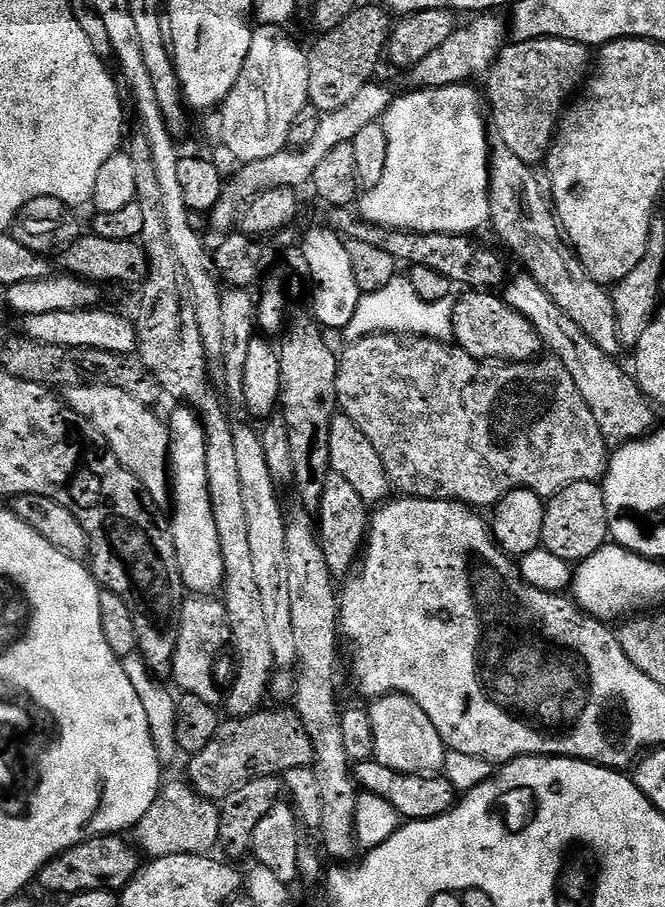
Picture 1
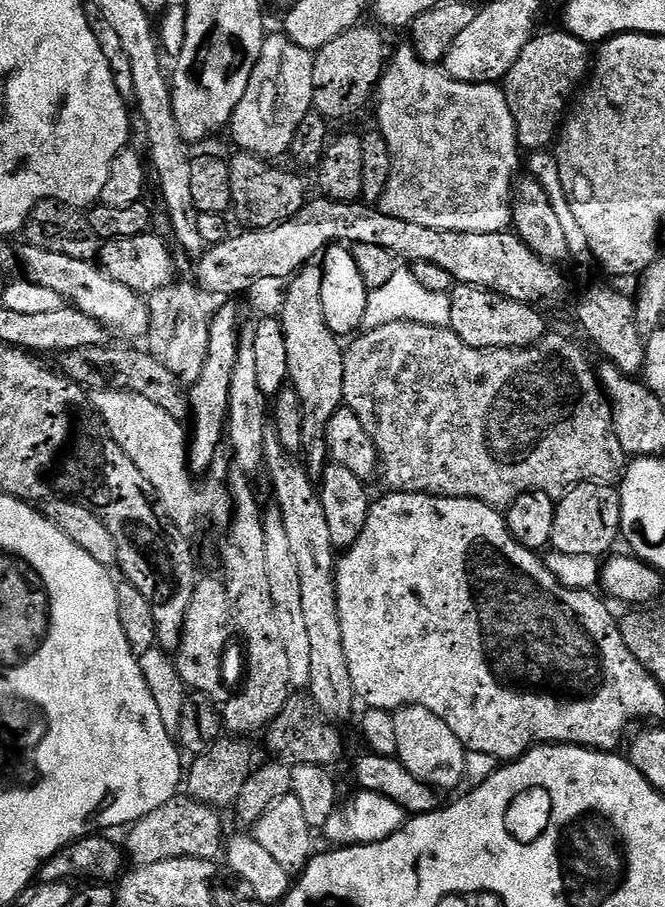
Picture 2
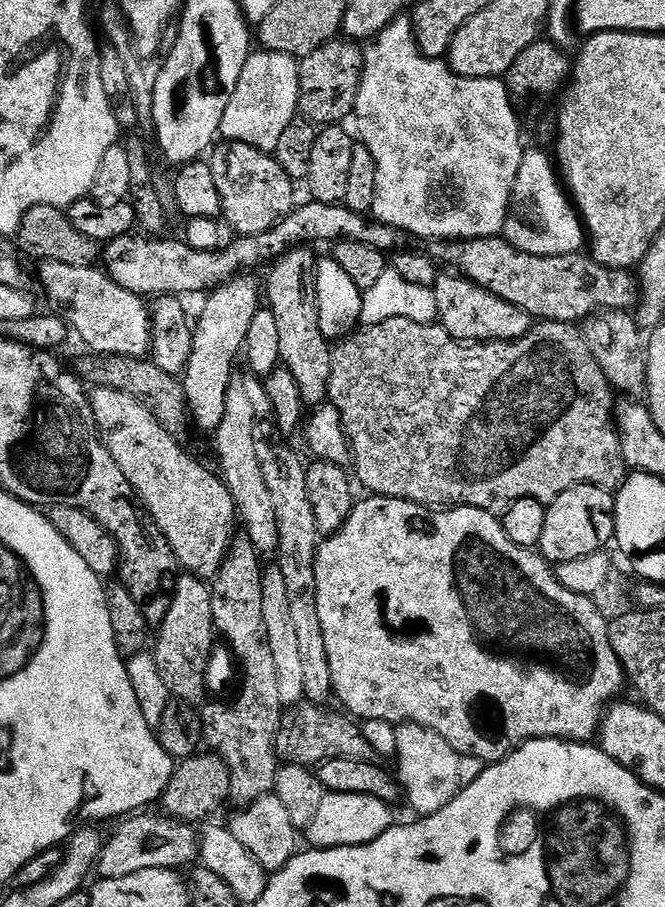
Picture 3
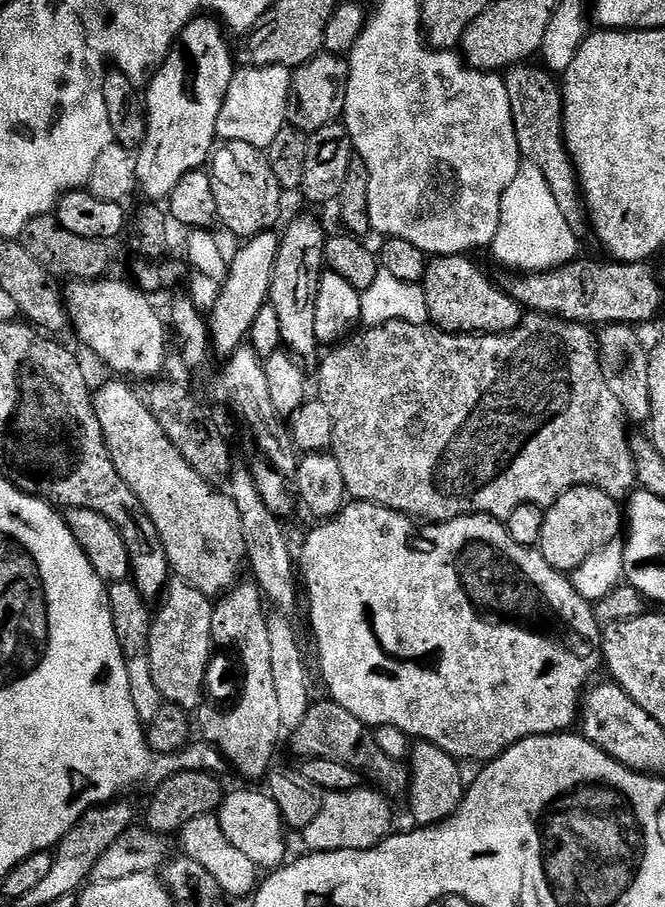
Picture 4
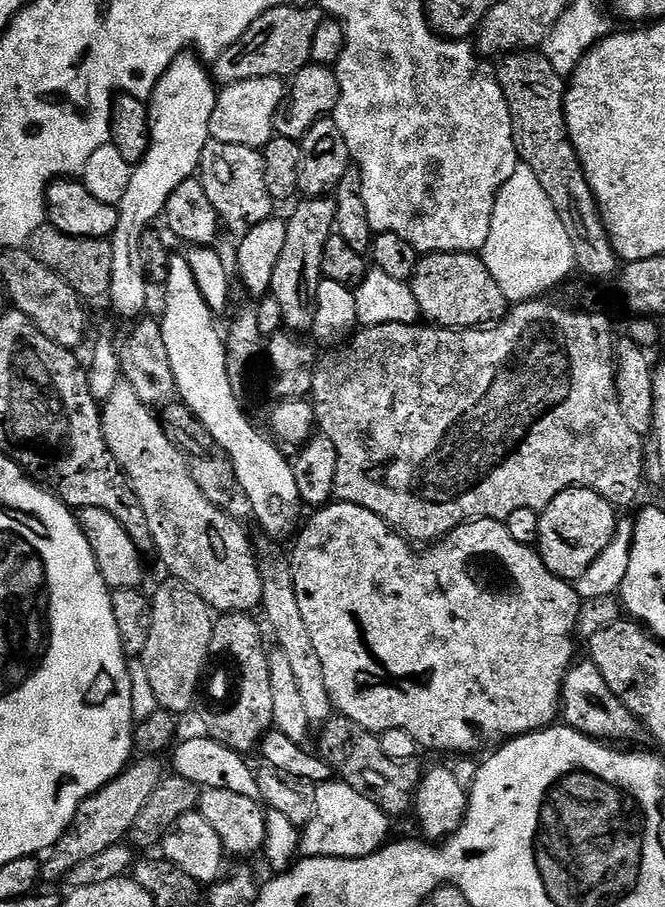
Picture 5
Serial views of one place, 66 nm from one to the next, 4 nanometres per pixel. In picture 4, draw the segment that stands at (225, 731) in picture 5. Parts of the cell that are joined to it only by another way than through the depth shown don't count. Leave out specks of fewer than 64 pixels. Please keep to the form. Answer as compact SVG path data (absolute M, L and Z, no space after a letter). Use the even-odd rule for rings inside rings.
M255 582L244 583L237 583L231 590L223 593L215 601L212 610L212 643L229 657L237 656L240 659L240 664L244 667L244 693L229 712L224 712L213 720L202 721L200 728L204 731L203 739L218 749L231 767L233 765L246 778L260 776L262 778L267 775L271 767L270 762L274 756L276 743L280 740L282 713L278 710L278 693L274 691L274 665L270 662L270 630L268 616L266 611L264 612L266 601Z

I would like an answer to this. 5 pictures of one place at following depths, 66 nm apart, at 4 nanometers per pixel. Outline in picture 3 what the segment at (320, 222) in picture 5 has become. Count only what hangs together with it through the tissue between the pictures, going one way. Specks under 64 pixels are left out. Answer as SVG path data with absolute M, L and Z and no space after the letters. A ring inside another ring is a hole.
M301 246L287 252L271 265L268 276L266 307L278 321L278 350L280 362L298 384L301 402L315 410L328 400L328 383L332 373L332 348L330 341L322 334L316 301L316 268L318 256L308 246Z

